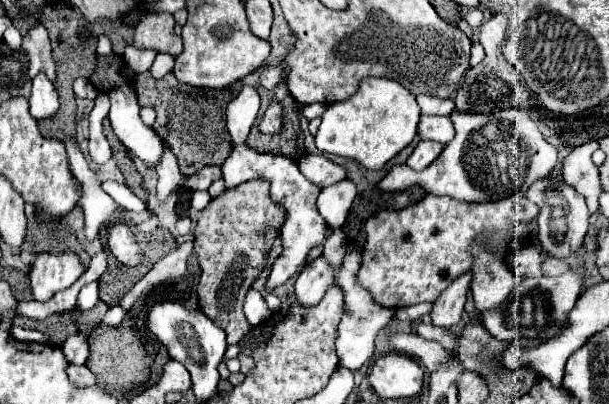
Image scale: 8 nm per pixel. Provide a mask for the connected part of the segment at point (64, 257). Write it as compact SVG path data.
M71 250L41 252L29 272L35 300L41 302L51 300L59 290L65 290L75 280L79 280L83 272L85 266L81 258Z

